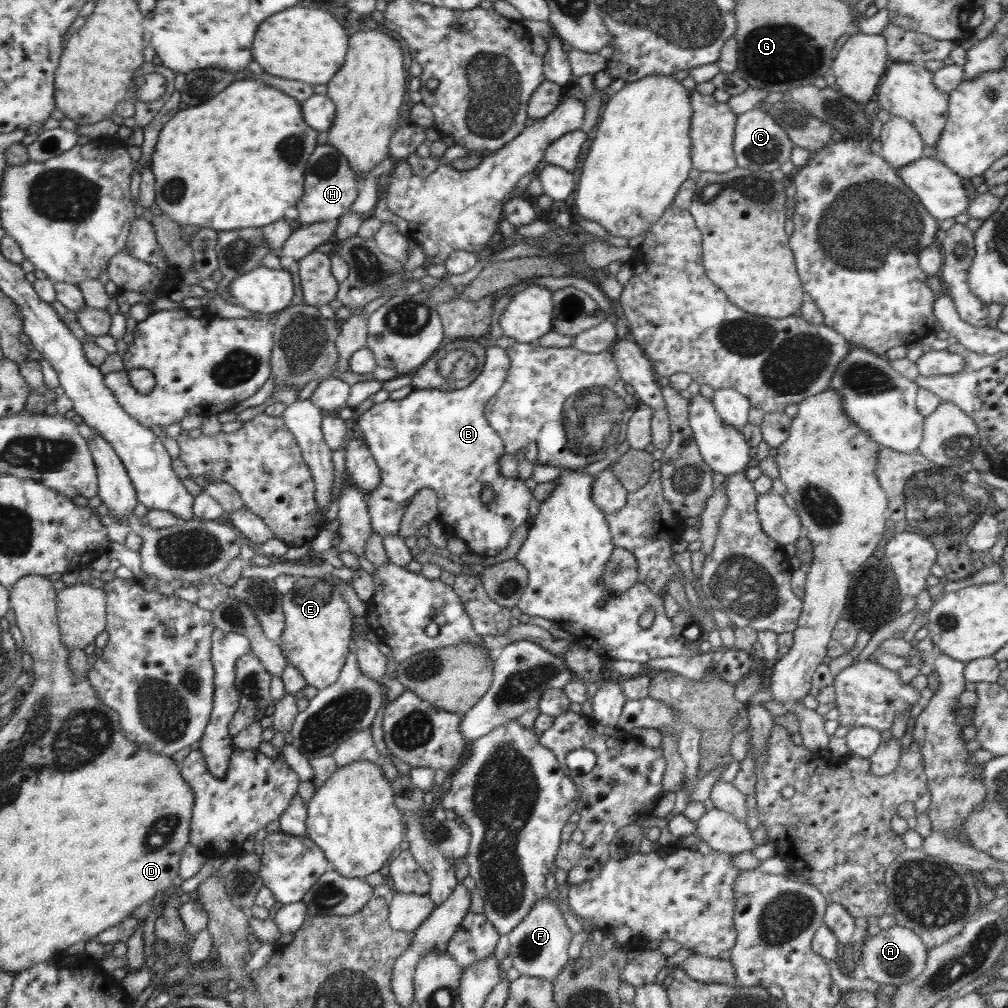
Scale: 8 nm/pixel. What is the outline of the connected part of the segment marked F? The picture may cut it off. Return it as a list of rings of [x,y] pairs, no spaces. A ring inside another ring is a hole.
[[[548,898],[536,901],[528,915],[508,935],[510,948],[506,955],[512,958],[512,966],[521,975],[552,980],[560,974],[560,970],[564,970],[566,962],[570,960],[568,947],[573,934],[566,925],[559,906]]]

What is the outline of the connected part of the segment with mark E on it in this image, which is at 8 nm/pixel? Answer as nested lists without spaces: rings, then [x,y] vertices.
[[[299,577],[294,588],[283,595],[285,630],[279,646],[288,663],[296,666],[308,686],[319,691],[335,684],[353,642],[355,614],[342,597],[344,582],[328,577]]]

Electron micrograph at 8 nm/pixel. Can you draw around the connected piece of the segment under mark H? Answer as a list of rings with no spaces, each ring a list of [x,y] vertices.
[[[319,145],[309,159],[309,167],[305,174],[304,196],[297,203],[297,224],[314,224],[318,222],[340,219],[348,213],[359,194],[359,188],[365,182],[365,176],[355,172],[348,160],[334,146]]]

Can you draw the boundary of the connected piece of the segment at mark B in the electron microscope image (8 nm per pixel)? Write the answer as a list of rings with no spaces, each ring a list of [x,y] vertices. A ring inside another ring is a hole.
[[[491,346],[486,348],[485,350],[485,365],[483,368],[476,372],[476,379],[472,381],[470,384],[465,385],[464,388],[456,389],[453,391],[443,391],[438,389],[430,388],[422,388],[422,389],[413,389],[412,392],[401,400],[391,400],[387,399],[382,403],[374,403],[373,406],[368,408],[362,416],[359,416],[359,421],[357,423],[358,428],[360,429],[360,434],[363,435],[363,439],[368,443],[368,449],[372,451],[372,456],[376,459],[376,463],[378,463],[378,467],[380,467],[380,486],[376,486],[376,490],[372,490],[367,495],[367,505],[368,512],[371,518],[371,528],[373,532],[380,535],[383,539],[388,538],[388,536],[396,536],[399,534],[400,523],[402,522],[402,515],[406,510],[406,506],[411,501],[411,498],[416,494],[416,491],[420,490],[420,488],[432,488],[432,490],[436,491],[436,495],[438,495],[438,522],[447,522],[452,526],[452,534],[454,536],[461,539],[465,542],[467,548],[473,553],[477,554],[481,557],[494,556],[499,552],[502,552],[510,542],[510,538],[513,536],[513,532],[519,527],[522,526],[526,522],[526,520],[531,519],[528,511],[528,506],[530,506],[530,500],[533,498],[532,490],[528,489],[524,485],[524,482],[521,479],[508,478],[504,476],[500,472],[500,457],[505,453],[504,443],[500,435],[494,430],[488,420],[484,415],[484,408],[486,408],[486,404],[498,390],[504,384],[506,377],[508,376],[510,370],[510,358],[508,358],[508,354],[506,354],[506,350],[498,347]],[[484,488],[490,488],[492,492],[496,493],[499,501],[495,504],[491,504],[486,506],[484,502],[480,498],[482,498],[482,490]]]

